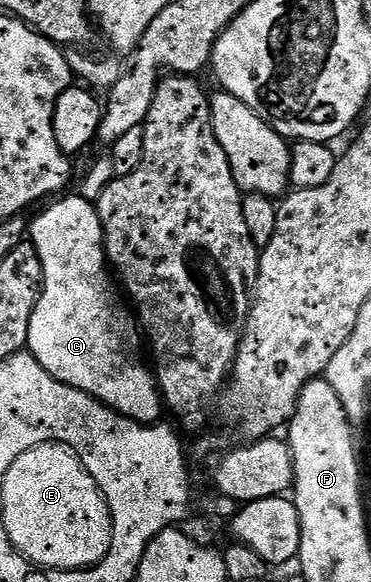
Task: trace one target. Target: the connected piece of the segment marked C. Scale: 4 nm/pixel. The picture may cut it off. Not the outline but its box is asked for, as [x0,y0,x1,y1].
[27,193,165,425]

